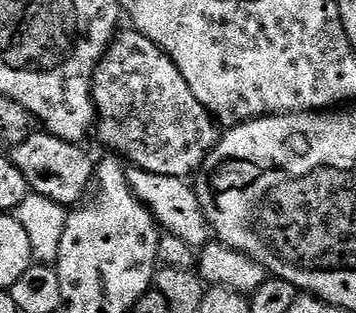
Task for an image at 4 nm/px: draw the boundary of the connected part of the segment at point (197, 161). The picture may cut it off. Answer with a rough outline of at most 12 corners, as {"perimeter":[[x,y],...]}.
{"perimeter":[[115,33],[91,79],[100,142],[183,179],[221,135],[174,62]]}

